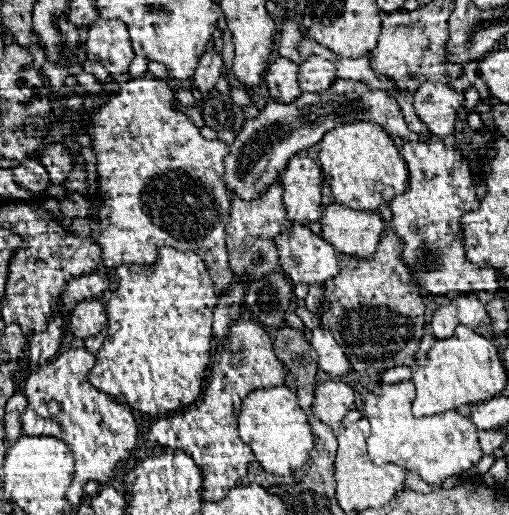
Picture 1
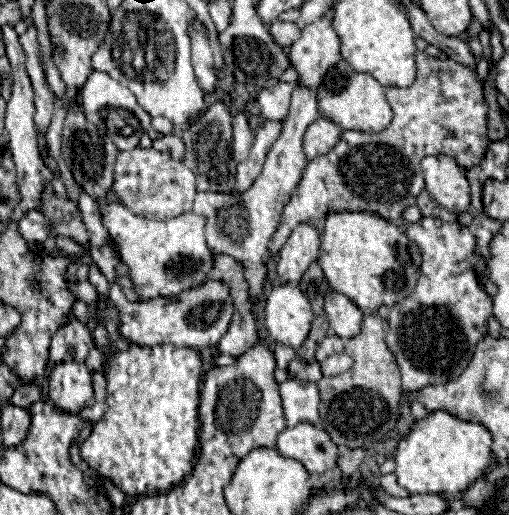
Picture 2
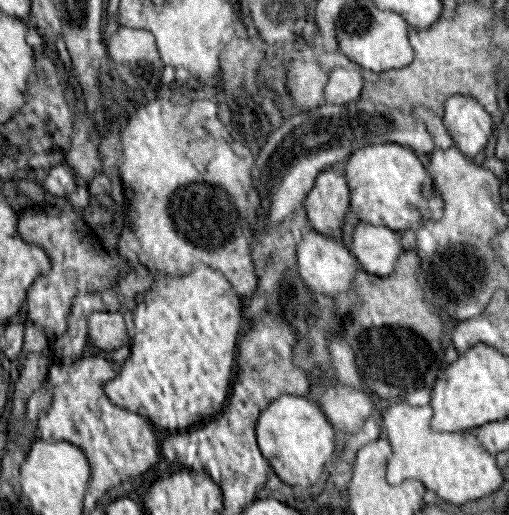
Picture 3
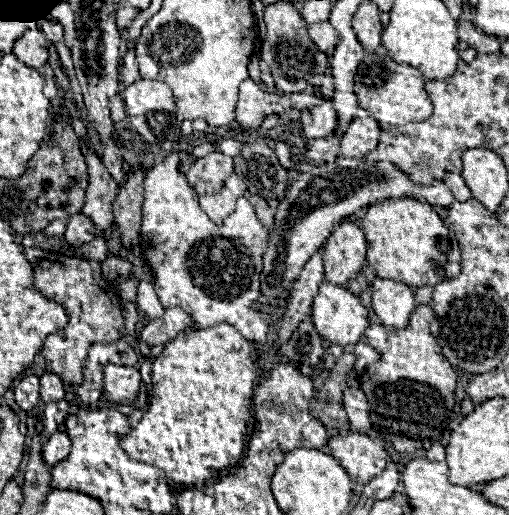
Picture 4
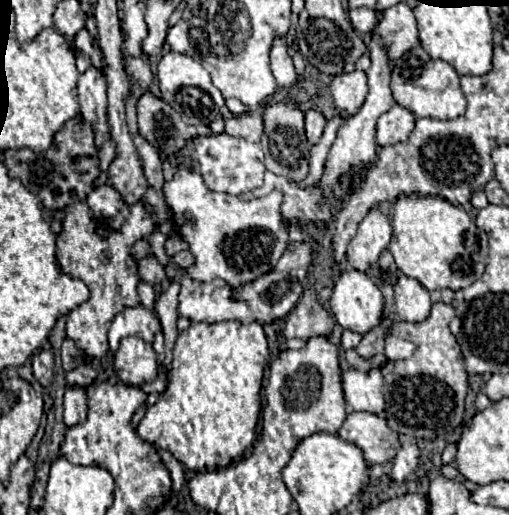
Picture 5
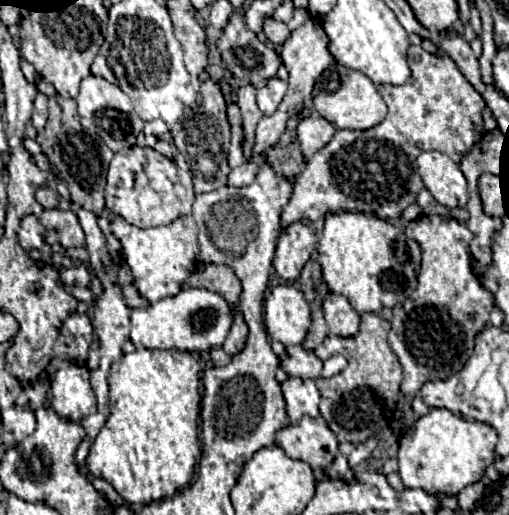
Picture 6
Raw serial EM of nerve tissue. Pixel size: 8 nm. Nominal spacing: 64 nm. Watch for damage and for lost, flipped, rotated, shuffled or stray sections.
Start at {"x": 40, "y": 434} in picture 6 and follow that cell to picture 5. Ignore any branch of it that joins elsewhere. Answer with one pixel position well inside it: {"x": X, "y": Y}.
{"x": 142, "y": 485}

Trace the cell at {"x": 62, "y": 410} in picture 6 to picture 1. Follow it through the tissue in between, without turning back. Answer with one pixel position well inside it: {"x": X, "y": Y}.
{"x": 90, "y": 319}

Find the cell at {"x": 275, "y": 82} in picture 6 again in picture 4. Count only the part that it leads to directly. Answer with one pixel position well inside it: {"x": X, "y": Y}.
{"x": 319, "y": 121}

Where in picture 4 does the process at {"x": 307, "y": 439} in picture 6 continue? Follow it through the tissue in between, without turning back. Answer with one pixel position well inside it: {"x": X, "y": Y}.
{"x": 364, "y": 461}

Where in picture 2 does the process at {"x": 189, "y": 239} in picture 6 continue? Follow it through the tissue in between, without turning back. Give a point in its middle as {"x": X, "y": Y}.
{"x": 164, "y": 259}

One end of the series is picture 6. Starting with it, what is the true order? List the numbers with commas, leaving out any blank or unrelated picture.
6, 2, 5, 4, 3, 1

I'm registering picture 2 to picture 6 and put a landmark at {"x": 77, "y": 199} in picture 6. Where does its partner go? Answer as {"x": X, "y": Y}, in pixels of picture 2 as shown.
{"x": 80, "y": 192}

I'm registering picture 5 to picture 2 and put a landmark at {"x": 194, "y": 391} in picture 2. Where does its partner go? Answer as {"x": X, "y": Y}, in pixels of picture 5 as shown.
{"x": 257, "y": 370}

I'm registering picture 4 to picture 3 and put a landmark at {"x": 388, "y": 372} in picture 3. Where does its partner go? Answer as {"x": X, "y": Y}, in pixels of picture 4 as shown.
{"x": 404, "y": 426}

